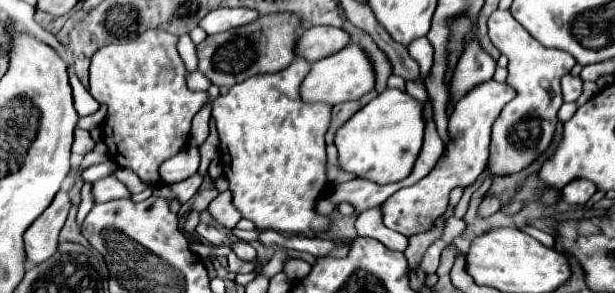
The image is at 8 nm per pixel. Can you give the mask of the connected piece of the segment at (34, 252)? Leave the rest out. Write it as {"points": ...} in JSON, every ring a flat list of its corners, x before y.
{"points":[[59,191,53,203,43,211,39,219,25,231,25,253,31,265,43,263,57,251,57,235,65,225,67,213,71,209,71,199,67,191]]}

